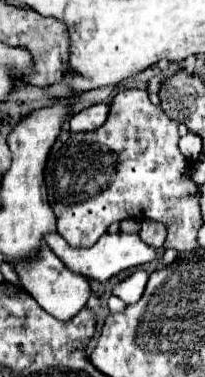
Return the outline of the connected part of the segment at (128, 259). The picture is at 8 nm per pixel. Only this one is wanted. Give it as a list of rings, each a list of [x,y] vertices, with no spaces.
[[[51,233],[45,237],[45,243],[51,247],[51,251],[65,263],[67,269],[87,277],[87,279],[95,279],[99,283],[109,281],[111,277],[115,277],[117,273],[125,271],[125,269],[133,269],[145,263],[151,263],[157,259],[157,251],[149,245],[145,245],[137,235],[127,235],[127,233],[105,233],[101,237],[99,243],[95,243],[93,247],[85,249],[85,247],[71,247],[67,241],[63,241],[63,237],[59,233]]]

